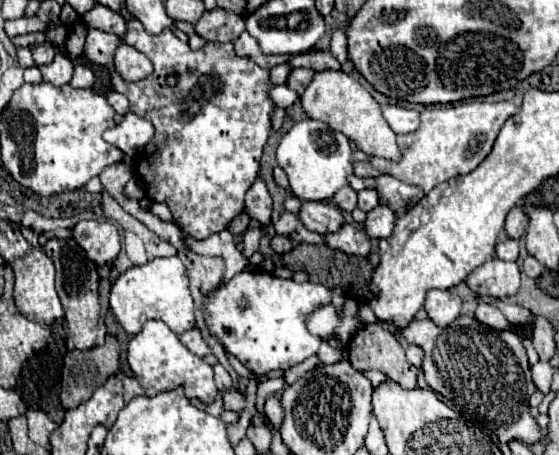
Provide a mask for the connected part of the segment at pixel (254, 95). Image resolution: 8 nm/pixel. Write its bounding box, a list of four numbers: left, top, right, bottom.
[85,19,275,239]

